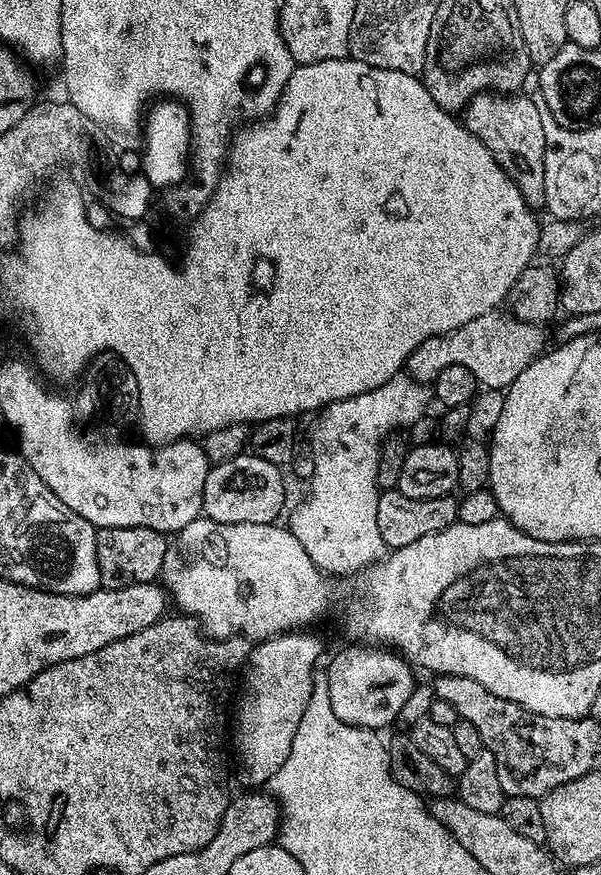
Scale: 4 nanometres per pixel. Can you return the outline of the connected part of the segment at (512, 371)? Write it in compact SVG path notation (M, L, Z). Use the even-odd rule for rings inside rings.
M507 311L487 312L482 314L482 318L466 322L466 326L458 326L458 330L426 338L426 342L422 342L422 346L410 354L406 372L419 384L428 386L438 378L438 374L442 374L442 370L446 370L446 366L466 366L466 370L474 374L477 385L506 390L514 378L518 378L518 374L530 366L530 362L544 355L544 331L541 325L517 320Z

